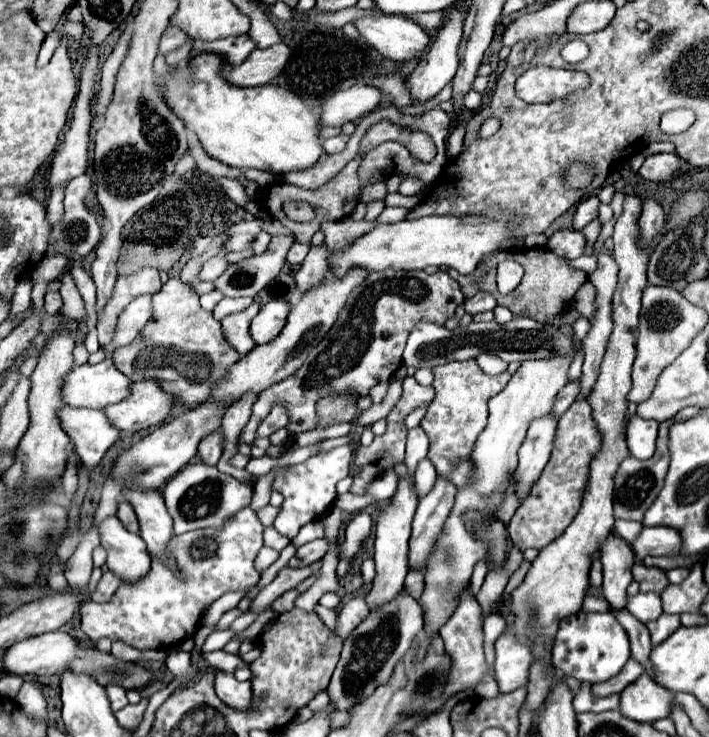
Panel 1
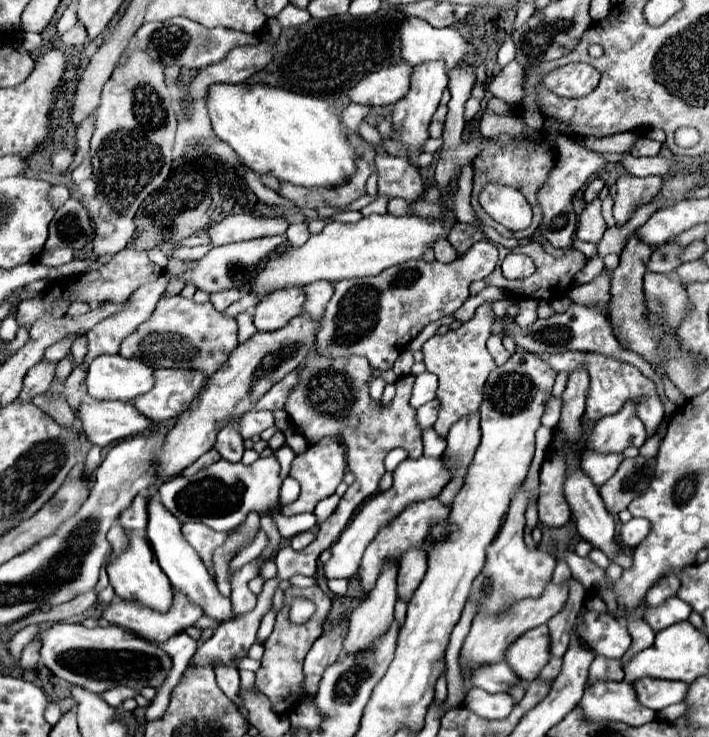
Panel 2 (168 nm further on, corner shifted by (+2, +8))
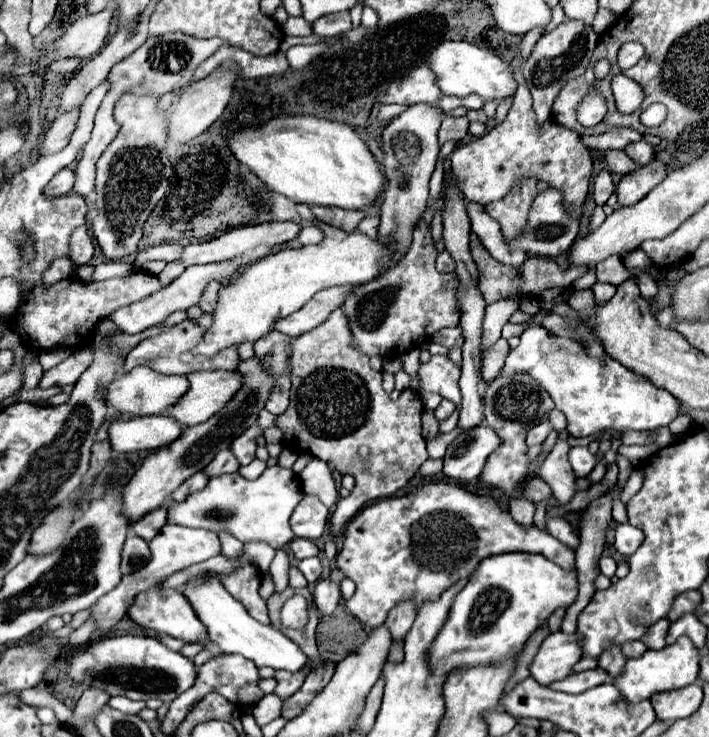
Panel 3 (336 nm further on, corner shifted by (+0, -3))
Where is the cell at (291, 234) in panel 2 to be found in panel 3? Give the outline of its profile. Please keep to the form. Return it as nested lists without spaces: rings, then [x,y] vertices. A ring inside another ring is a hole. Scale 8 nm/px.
[[[305,226],[305,228],[301,230],[301,234],[299,234],[297,240],[299,240],[303,246],[307,246],[307,244],[319,244],[323,238],[325,238],[325,234],[323,234],[323,230],[321,230],[319,226]]]

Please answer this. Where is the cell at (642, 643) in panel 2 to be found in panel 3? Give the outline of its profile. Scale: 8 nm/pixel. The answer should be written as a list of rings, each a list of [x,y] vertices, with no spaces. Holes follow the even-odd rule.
[[[657,620],[657,624],[649,626],[645,636],[641,638],[651,650],[661,650],[665,648],[665,632],[669,630],[669,620]]]

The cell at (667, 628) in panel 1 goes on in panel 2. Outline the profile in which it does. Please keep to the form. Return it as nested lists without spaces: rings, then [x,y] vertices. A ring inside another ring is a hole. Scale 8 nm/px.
[[[671,597],[671,601],[663,601],[663,605],[657,605],[657,607],[645,607],[643,609],[643,619],[651,625],[651,629],[655,633],[659,633],[661,629],[673,625],[673,623],[679,623],[679,621],[685,621],[691,613],[691,607],[681,601],[679,597]]]

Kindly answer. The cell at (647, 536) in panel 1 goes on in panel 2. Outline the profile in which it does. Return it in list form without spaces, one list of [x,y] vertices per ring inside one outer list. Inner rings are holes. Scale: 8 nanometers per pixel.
[[[631,519],[621,527],[621,541],[627,547],[637,547],[647,537],[649,531],[651,531],[651,525],[647,519]]]

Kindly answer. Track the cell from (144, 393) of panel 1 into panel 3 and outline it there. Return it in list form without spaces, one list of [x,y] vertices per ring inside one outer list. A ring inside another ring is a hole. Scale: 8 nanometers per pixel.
[[[209,370],[209,372],[193,372],[189,378],[187,394],[167,412],[167,416],[195,426],[211,416],[215,416],[241,388],[243,376],[239,370]]]

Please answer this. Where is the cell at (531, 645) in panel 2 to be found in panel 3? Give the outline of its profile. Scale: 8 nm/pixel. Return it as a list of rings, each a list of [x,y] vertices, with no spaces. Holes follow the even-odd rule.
[[[555,632],[549,634],[533,664],[531,664],[531,676],[547,686],[551,682],[563,680],[565,676],[573,674],[573,666],[581,660],[583,652],[581,652],[581,636],[575,634],[565,634],[565,632]]]

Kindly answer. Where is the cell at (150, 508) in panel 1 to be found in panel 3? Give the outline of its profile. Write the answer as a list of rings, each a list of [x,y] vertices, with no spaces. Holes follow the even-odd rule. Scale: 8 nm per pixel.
[[[195,576],[185,584],[183,590],[185,598],[191,602],[195,614],[201,618],[201,622],[207,626],[211,642],[215,642],[225,654],[237,652],[249,660],[253,660],[259,668],[269,666],[275,670],[287,670],[287,672],[299,672],[303,668],[309,668],[309,672],[317,672],[325,668],[325,660],[309,660],[309,656],[303,654],[303,650],[289,640],[281,630],[273,628],[271,624],[261,624],[249,616],[249,612],[243,608],[241,602],[237,602],[217,578],[209,576]]]

